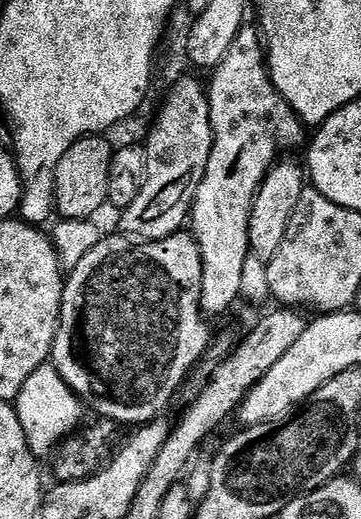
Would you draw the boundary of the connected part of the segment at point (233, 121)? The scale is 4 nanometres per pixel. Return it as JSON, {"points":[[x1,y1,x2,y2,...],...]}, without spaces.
{"points":[[256,25,241,27,235,44,227,48,227,56,212,71,213,79,208,79,209,111,213,129,213,147,207,160,207,172,197,189,191,211,191,233,199,244,203,260,203,284,201,285,201,308,206,315,225,314,241,298,243,288,243,264,251,256,249,253,249,225,251,208,267,172,276,166,288,150,297,150,306,145,306,123,291,108,291,104,275,88,267,65,267,47]]}

